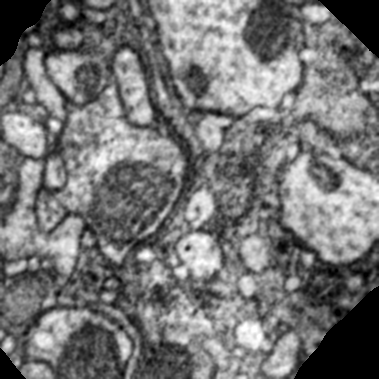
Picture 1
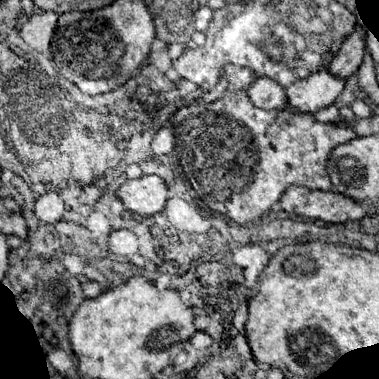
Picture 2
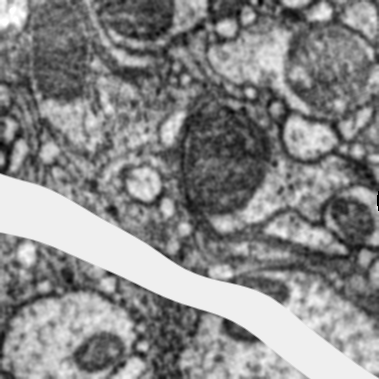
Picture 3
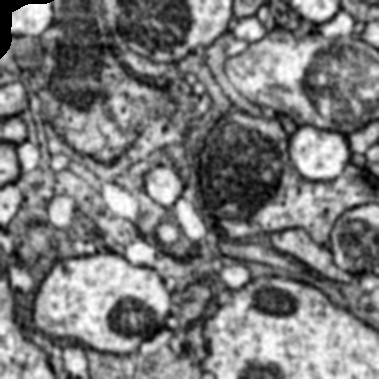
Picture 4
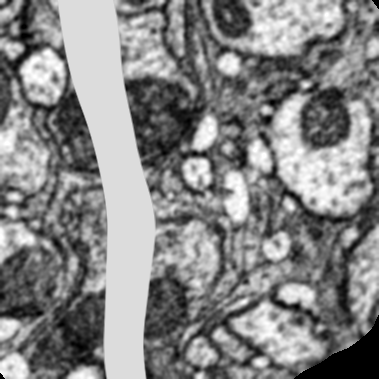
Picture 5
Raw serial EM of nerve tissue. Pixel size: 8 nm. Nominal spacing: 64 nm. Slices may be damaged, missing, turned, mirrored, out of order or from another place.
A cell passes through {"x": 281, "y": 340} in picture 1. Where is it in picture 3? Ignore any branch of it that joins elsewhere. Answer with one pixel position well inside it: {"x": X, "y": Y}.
{"x": 3, "y": 129}

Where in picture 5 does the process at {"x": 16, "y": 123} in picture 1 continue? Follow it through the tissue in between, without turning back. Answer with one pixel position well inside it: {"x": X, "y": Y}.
{"x": 43, "y": 72}

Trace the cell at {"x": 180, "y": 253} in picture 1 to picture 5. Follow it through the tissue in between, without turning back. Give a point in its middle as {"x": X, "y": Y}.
{"x": 197, "y": 171}

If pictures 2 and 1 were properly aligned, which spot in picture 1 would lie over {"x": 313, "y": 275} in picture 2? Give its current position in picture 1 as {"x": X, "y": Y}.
{"x": 198, "y": 61}

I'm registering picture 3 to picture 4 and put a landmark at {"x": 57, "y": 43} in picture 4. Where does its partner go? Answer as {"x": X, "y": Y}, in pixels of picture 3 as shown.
{"x": 39, "y": 43}

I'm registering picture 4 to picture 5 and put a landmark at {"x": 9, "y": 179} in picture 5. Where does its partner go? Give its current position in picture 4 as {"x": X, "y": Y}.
{"x": 257, "y": 53}

